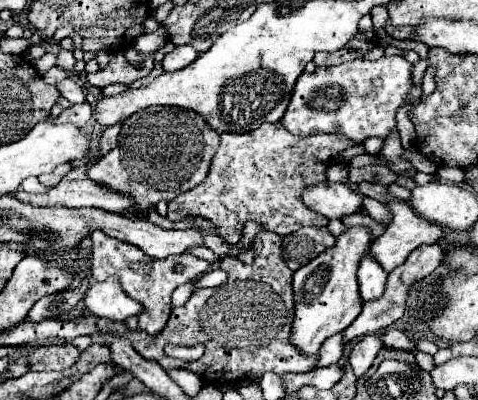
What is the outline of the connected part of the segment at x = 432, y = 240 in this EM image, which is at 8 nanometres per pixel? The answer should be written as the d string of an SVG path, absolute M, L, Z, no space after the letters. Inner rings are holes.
M362 182L362 184L360 184L360 190L362 190L362 194L378 200L380 204L384 204L384 206L392 212L392 222L386 226L386 232L384 232L380 238L376 238L376 240L372 242L372 248L370 248L370 254L380 262L380 266L382 266L386 272L392 272L394 268L398 268L398 264L402 264L402 262L410 256L410 252L414 252L418 246L422 246L422 244L436 244L436 242L440 242L440 240L444 238L444 230L442 230L440 226L430 224L428 220L420 218L420 216L408 206L408 202L398 200L398 198L392 198L386 186Z

